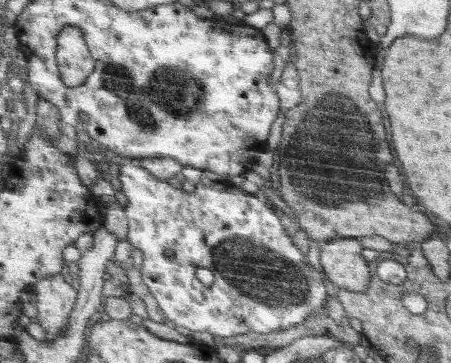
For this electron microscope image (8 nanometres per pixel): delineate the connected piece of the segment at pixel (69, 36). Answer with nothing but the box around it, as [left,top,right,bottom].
[58,27,97,86]

